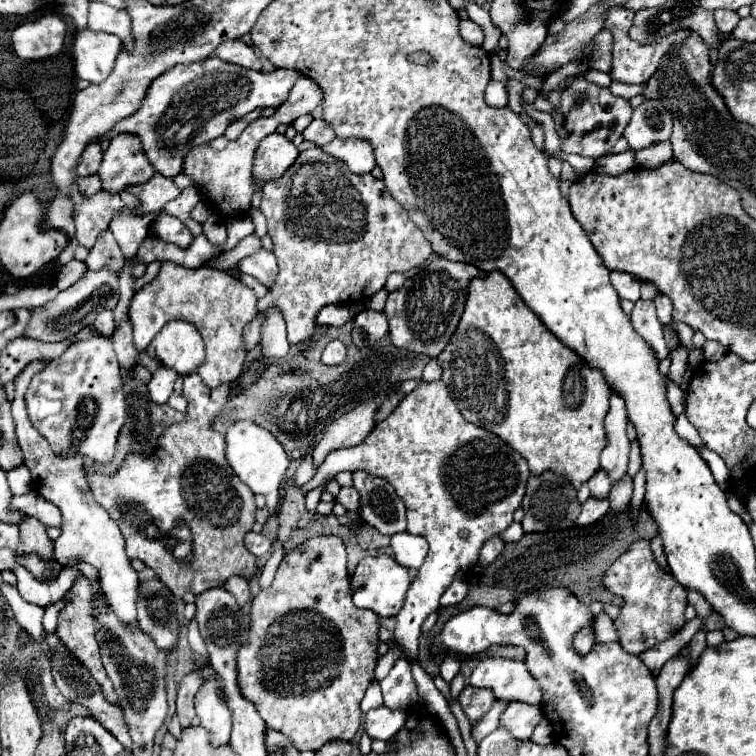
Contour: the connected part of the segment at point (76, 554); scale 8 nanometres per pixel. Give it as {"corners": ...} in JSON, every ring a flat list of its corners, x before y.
{"corners":[[33,361,29,363,15,381,15,401,13,401,13,419,17,425,17,441,25,457,25,467,31,471,33,477,33,489,43,495,47,501,59,507,63,523,61,523,61,537,55,541,55,561,65,567,71,559,85,561,93,565,99,571,99,579,105,591,105,597,111,605,111,609,117,613,121,621,125,621,129,627,137,625,137,611,135,611,135,599,137,599,137,571,129,565,129,557,125,553,125,541,119,531,119,527,111,521,107,511,93,499,89,483,85,479,85,461,81,457,59,457,53,453,49,443,33,429,27,417,25,409,25,391,29,387,29,381,35,373,39,373,47,361]]}

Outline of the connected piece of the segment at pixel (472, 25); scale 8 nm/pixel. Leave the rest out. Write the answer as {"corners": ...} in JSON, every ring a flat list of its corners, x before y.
{"corners":[[463,19,461,21,461,37,471,45,481,45,483,43,483,29,475,21]]}

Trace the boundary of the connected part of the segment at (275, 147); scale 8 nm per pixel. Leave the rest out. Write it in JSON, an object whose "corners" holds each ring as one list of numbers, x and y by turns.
{"corners":[[271,133,261,141,253,161,253,177,257,177,257,193,253,193,253,207,261,205,261,189,267,181,281,177,293,161,297,161,299,149,283,135]]}

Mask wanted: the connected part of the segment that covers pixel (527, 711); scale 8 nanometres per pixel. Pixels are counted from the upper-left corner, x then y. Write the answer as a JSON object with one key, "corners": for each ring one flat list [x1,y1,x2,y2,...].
{"corners":[[509,703,507,709,499,717,499,725,505,727,511,737,523,741,529,739,535,725,543,719,543,711,539,705,525,705,525,703]]}

